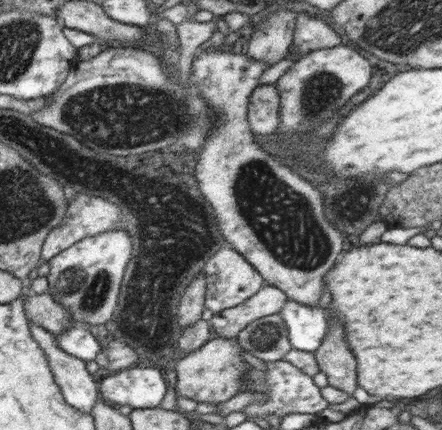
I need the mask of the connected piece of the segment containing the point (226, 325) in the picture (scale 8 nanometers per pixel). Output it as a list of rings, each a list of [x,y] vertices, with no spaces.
[[[267,284],[242,304],[214,313],[209,321],[211,322],[211,327],[214,328],[214,332],[220,338],[237,338],[238,333],[254,320],[279,313],[286,301],[288,301],[287,296],[279,288]]]

